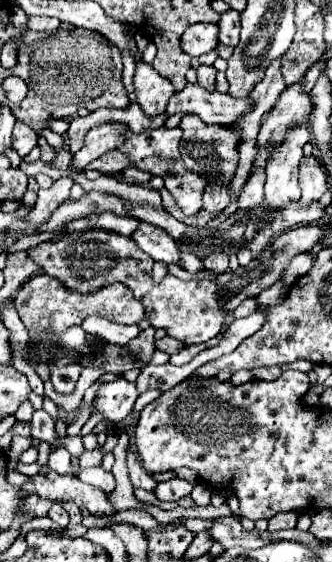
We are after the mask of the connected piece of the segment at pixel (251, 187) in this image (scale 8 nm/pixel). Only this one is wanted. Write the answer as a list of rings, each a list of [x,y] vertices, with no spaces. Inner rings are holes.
[[[252,167],[250,177],[244,183],[242,193],[238,197],[238,207],[240,209],[252,209],[252,207],[256,207],[264,201],[264,181],[266,181],[266,173]]]

